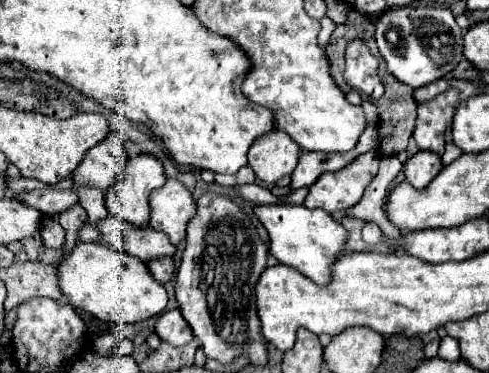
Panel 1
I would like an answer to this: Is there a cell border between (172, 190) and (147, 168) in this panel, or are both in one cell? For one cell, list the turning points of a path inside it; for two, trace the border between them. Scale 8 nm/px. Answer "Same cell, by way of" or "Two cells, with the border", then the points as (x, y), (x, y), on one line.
Two cells, with the border (149, 226), (151, 216), (149, 197), (155, 189), (161, 188), (166, 183), (166, 178)

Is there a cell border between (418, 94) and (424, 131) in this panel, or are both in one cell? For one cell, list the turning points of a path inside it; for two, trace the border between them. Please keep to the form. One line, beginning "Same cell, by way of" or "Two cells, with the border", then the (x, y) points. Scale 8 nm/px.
Two cells, with the border (418, 106), (428, 103), (429, 101), (432, 101), (441, 93), (448, 91), (449, 88)

